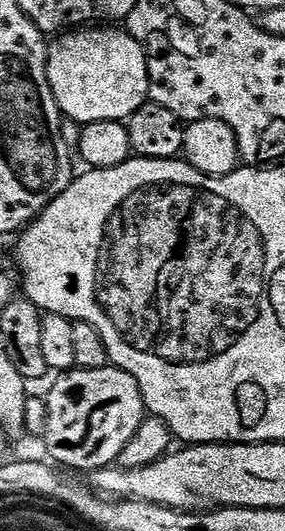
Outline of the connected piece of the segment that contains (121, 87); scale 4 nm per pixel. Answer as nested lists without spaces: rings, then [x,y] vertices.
[[[80,27],[56,36],[47,51],[47,78],[60,114],[79,122],[80,126],[94,121],[126,122],[141,106],[148,104],[151,91],[145,51],[130,33],[119,27]]]

